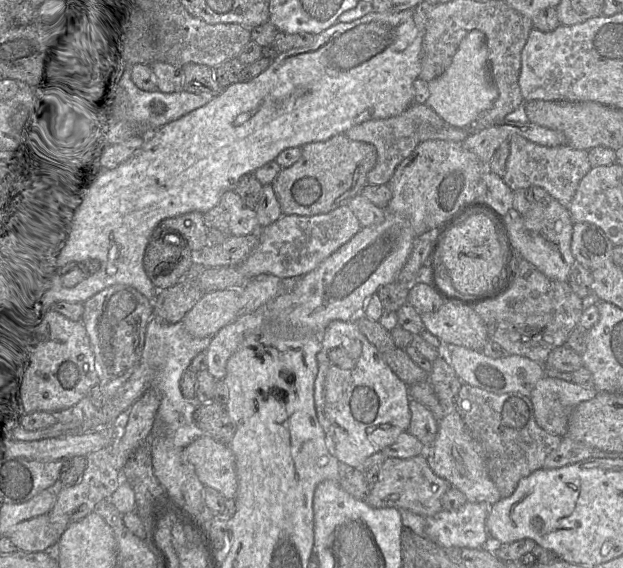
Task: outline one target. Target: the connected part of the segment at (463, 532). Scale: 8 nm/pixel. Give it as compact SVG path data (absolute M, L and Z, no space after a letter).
M467 501L457 510L441 510L425 518L424 536L443 547L488 546L486 519L491 505Z

